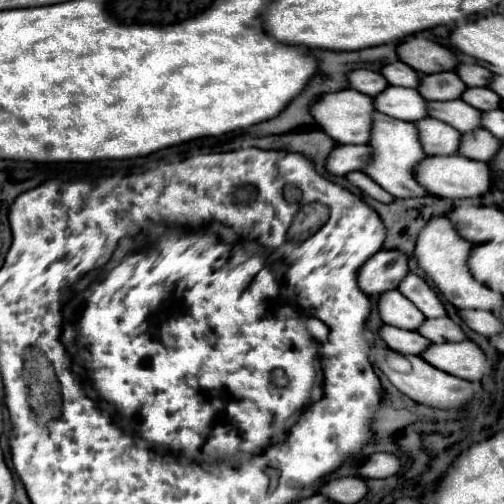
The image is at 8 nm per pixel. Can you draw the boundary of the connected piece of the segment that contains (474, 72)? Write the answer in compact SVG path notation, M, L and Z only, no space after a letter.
M460 64L456 74L466 82L466 86L490 86L494 74L478 64Z

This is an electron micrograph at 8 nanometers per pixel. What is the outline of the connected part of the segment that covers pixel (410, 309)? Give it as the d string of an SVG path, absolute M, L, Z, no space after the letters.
M398 290L380 296L378 312L384 324L402 330L418 330L426 320L426 316L422 316L422 312L418 312L418 308L414 308L414 304L410 304L410 300L406 300L406 296L402 296Z

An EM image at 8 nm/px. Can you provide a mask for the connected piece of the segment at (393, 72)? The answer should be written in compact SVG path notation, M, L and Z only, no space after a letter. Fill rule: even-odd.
M392 62L392 64L384 66L382 74L386 76L386 80L390 80L390 86L415 89L418 88L418 84L422 80L422 74L404 62Z

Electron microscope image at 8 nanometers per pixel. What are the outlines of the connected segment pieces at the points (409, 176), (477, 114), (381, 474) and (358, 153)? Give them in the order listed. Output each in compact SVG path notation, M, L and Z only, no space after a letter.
M378 114L378 120L374 120L374 140L370 140L370 146L374 148L374 160L370 162L370 168L364 168L364 172L372 176L386 192L390 192L394 198L432 196L416 180L416 166L424 158L428 158L428 154L420 144L420 134L414 122L404 122L386 114Z
M464 100L430 102L430 116L458 128L460 132L474 132L482 126L482 112Z
M372 454L360 468L362 478L388 478L394 476L402 468L402 460L396 454Z
M338 146L332 150L326 170L330 174L350 174L354 170L362 170L372 160L370 146Z

